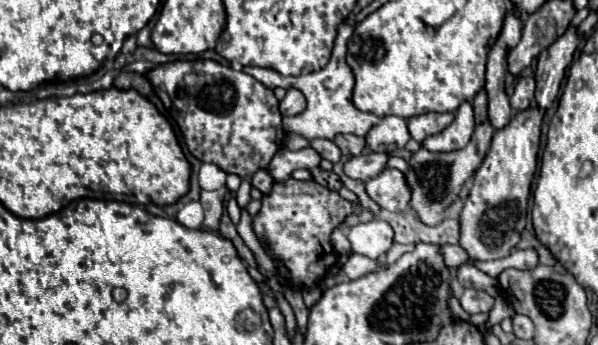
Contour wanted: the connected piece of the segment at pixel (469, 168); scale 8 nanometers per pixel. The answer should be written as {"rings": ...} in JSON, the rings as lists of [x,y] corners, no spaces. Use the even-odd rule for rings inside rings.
{"rings":[[[486,120],[486,122],[476,126],[468,146],[464,146],[460,150],[438,154],[438,152],[428,152],[428,150],[420,148],[418,152],[412,154],[412,158],[408,160],[410,170],[406,172],[408,186],[412,188],[410,206],[420,216],[420,220],[424,224],[436,226],[436,224],[440,224],[444,220],[446,210],[460,198],[460,194],[464,190],[464,184],[470,178],[470,174],[474,174],[478,170],[478,166],[482,164],[482,160],[484,160],[484,156],[486,156],[486,152],[490,148],[492,136],[494,136],[494,126],[490,124],[490,120]]]}

